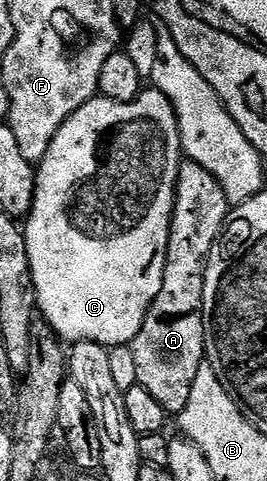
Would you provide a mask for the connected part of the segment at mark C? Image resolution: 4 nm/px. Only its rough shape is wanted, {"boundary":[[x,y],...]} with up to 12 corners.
{"boundary":[[76,109],[24,220],[41,318],[133,344],[164,285],[178,118]]}

